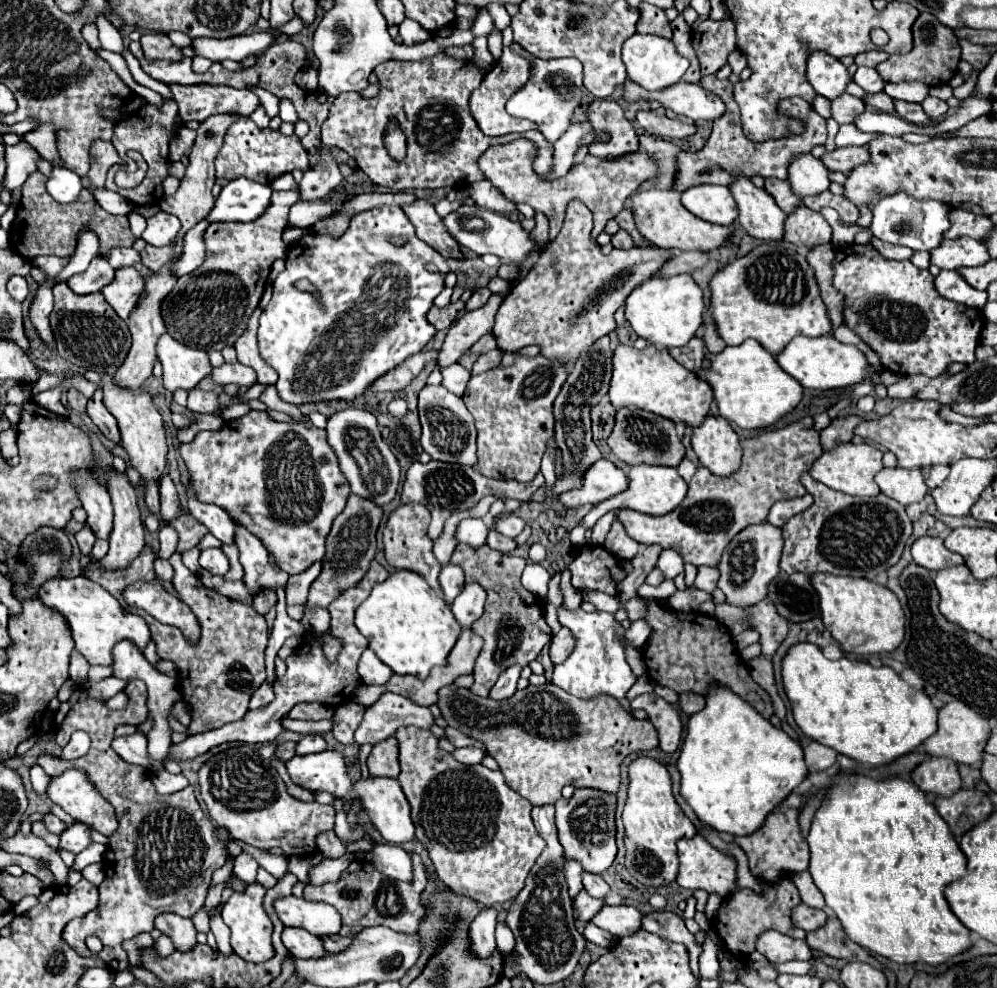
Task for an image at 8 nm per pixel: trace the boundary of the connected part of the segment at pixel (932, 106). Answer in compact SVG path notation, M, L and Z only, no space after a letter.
M928 96L928 98L922 102L922 110L924 110L932 120L936 120L936 118L940 118L940 116L944 116L944 114L948 112L948 104L942 102L942 100L938 100L938 98Z

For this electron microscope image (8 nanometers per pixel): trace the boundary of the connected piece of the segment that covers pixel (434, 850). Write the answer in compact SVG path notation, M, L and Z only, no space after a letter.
M408 726L396 734L400 744L400 776L398 782L412 810L416 838L426 846L428 856L440 880L458 896L472 898L484 906L510 902L524 886L530 866L534 866L542 852L542 838L534 830L530 818L530 802L516 794L506 782L502 772L488 770L486 766L466 766L454 760L452 754L438 748L438 738L430 730Z

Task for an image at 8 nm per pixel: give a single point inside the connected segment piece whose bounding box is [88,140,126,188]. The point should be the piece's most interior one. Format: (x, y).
(102, 154)

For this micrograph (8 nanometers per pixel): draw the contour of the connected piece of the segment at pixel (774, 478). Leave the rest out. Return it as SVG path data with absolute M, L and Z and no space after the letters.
M804 416L800 422L786 428L768 430L742 442L746 442L746 446L742 446L742 470L730 478L718 478L700 466L690 480L686 498L672 514L650 518L634 510L620 510L618 520L624 524L628 536L646 546L658 544L662 548L672 548L682 554L684 562L694 566L716 568L732 538L752 524L766 522L774 502L806 494L800 476L822 456L820 434L814 430L812 416Z

